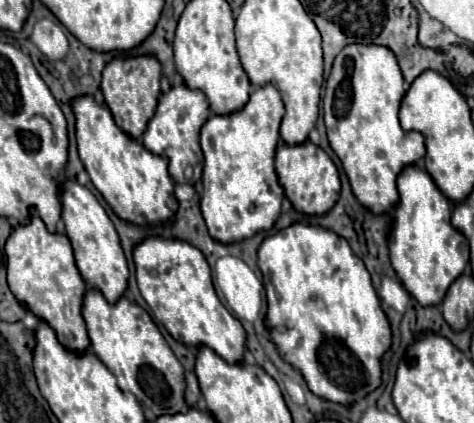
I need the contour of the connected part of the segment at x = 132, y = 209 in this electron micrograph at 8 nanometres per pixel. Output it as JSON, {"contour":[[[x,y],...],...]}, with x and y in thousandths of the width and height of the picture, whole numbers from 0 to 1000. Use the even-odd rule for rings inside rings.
{"contour":[[[169,229],[152,243],[160,267],[160,333],[169,376],[211,461],[236,499],[278,532],[342,532],[367,518],[376,475],[367,461],[367,428],[354,409],[354,376],[304,352],[291,329],[253,310],[236,267],[198,239],[198,229]]]}

